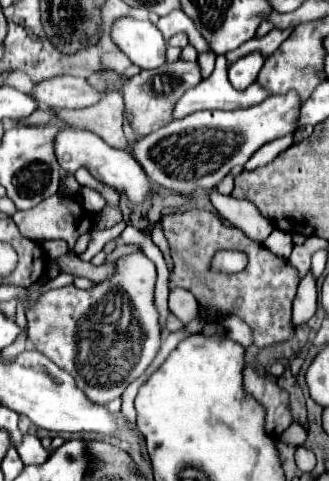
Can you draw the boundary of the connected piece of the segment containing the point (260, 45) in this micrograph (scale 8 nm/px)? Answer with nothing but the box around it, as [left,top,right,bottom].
[226,29,292,63]

